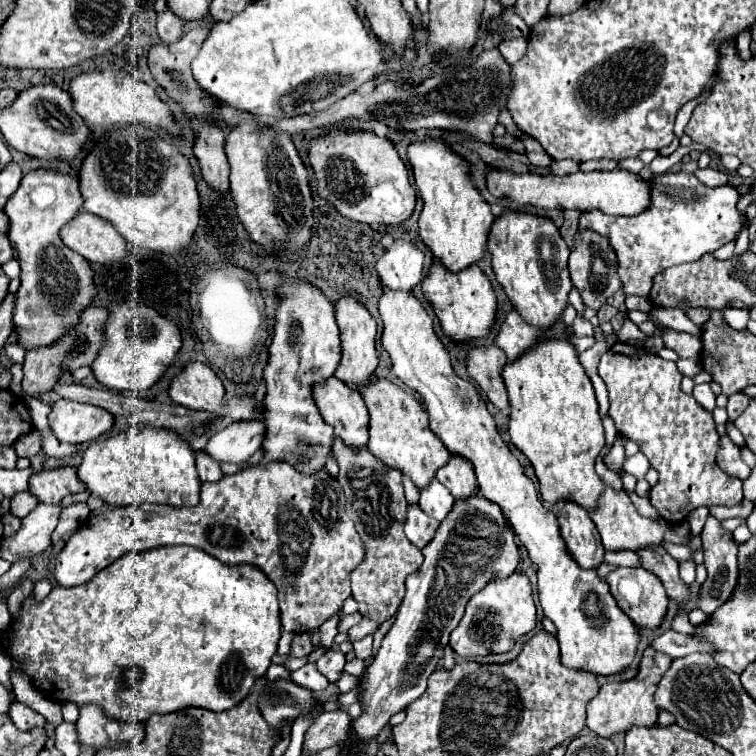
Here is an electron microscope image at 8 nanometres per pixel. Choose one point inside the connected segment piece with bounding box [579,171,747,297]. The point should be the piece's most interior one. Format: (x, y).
(687, 220)

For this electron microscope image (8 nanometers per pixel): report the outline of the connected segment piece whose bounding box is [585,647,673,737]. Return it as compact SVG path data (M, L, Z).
M649 647L643 653L639 675L635 679L607 683L607 685L603 685L599 689L597 697L593 701L589 701L589 705L587 705L587 723L585 725L593 733L597 733L599 737L611 737L615 733L629 731L633 725L637 725L637 727L653 727L657 723L657 715L659 715L659 709L657 709L655 701L653 701L653 695L657 691L657 685L659 685L661 677L669 669L671 661L673 661L673 657Z

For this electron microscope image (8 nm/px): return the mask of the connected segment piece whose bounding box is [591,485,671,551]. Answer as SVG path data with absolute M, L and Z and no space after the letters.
M609 485L605 487L605 491L601 495L599 509L595 509L591 513L591 519L597 525L597 531L599 531L599 537L601 537L605 551L639 551L645 547L657 547L661 541L661 537L658 536L664 536L664 532L671 528L669 523L663 519L655 522L647 517L641 517L635 511L635 507L631 505L625 489L617 493Z

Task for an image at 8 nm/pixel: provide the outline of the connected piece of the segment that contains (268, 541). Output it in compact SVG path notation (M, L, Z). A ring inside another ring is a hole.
M269 463L267 467L255 465L251 469L243 469L235 475L227 475L217 485L201 485L201 503L195 507L167 507L167 505L141 505L141 507L105 507L99 513L91 515L87 523L83 523L65 543L63 551L57 555L55 579L63 587L83 585L95 573L117 561L119 557L135 551L149 551L167 545L191 545L197 547L211 557L219 559L225 565L255 565L259 567L277 587L279 591L279 609L281 609L281 629L287 633L309 633L321 623L325 623L331 615L343 609L343 601L351 597L351 579L349 573L365 559L365 547L357 537L353 521L345 513L345 497L341 493L341 485L337 479L327 475L325 471L313 473L311 477L303 477L295 473L289 463ZM323 483L323 489L329 491L329 497L337 495L339 505L339 521L331 527L323 527L317 523L313 515L313 495L317 485Z

